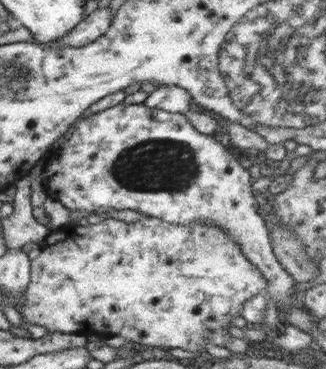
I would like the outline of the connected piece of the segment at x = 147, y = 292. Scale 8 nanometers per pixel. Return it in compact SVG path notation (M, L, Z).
M146 217L140 221L130 222L130 224L113 218L105 219L99 224L88 224L87 226L69 224L63 229L51 231L48 237L42 238L41 251L40 256L31 261L30 284L28 284L26 292L24 292L24 304L20 308L20 314L23 321L28 325L38 324L38 326L44 326L48 333L75 333L90 337L118 335L150 348L154 346L159 346L165 350L182 348L182 350L201 353L206 350L206 344L223 346L226 338L228 338L228 330L225 328L230 326L230 319L232 317L239 318L242 306L250 298L265 293L268 288L266 277L258 271L258 267L252 265L242 255L242 247L236 245L236 240L232 236L224 234L222 229L212 227L212 225L202 225L202 222L178 225L169 224L153 217Z

